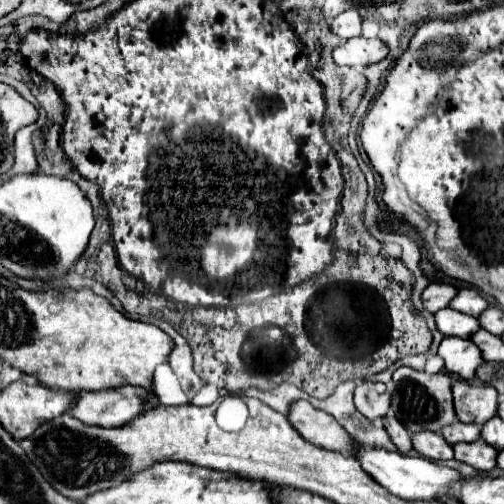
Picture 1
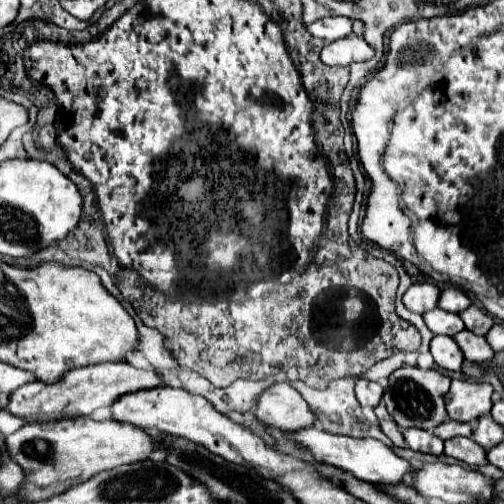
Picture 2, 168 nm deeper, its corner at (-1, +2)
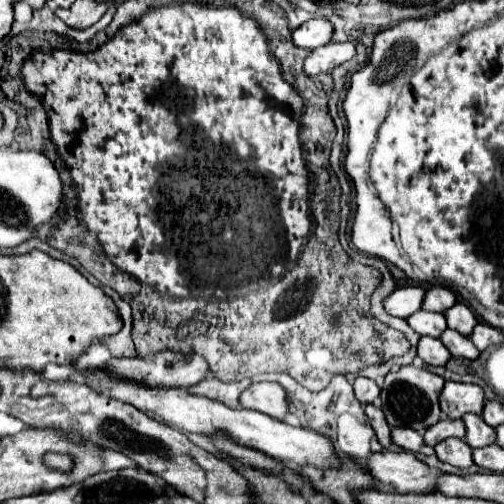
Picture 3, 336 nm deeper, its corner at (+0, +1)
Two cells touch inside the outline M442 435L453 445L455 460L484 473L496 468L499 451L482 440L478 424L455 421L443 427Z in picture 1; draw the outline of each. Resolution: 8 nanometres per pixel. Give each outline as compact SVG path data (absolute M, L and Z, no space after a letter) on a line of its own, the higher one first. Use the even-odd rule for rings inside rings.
M455 421L443 427L443 438L449 444L455 445L459 442L475 442L481 438L481 428L478 424Z
M478 438L475 442L459 442L453 445L454 459L473 466L480 472L493 470L497 466L497 455L499 451L484 442L482 438Z

